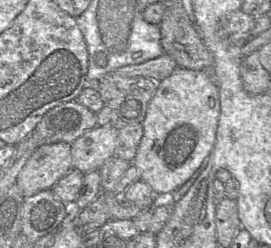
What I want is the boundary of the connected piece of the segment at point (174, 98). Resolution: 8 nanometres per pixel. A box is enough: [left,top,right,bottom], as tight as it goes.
[134,66,220,195]

